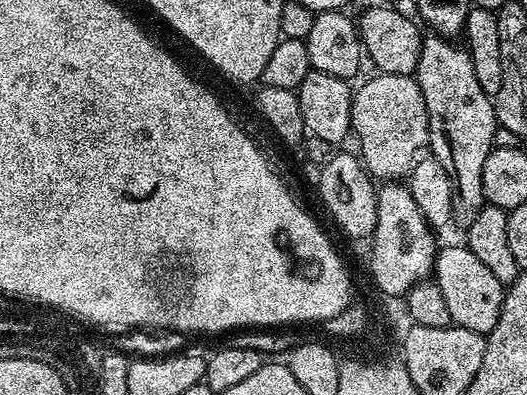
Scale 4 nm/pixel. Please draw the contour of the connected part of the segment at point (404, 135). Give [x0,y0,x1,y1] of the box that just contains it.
[352,73,428,180]

